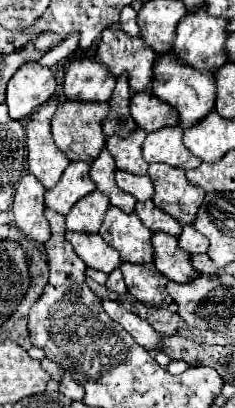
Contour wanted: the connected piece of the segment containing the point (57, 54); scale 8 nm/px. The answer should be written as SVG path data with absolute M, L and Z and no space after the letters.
M78 35L68 37L68 39L60 41L54 49L50 49L50 53L46 53L46 55L40 59L40 65L44 65L44 67L52 67L52 65L56 65L58 61L66 59L72 51L76 51L76 47L78 47Z

